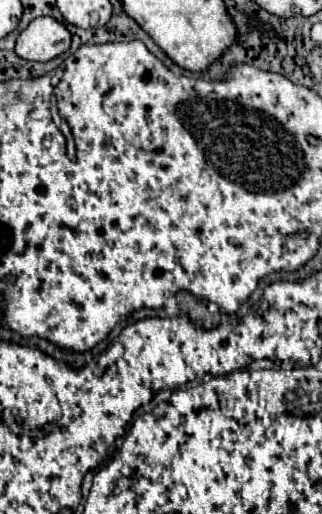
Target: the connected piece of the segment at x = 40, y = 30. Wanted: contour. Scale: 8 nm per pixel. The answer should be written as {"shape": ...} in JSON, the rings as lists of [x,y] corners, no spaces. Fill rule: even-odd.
{"shape":[[[42,16],[30,22],[30,26],[16,40],[16,54],[24,60],[48,62],[70,48],[72,34],[68,28],[52,16]]]}

